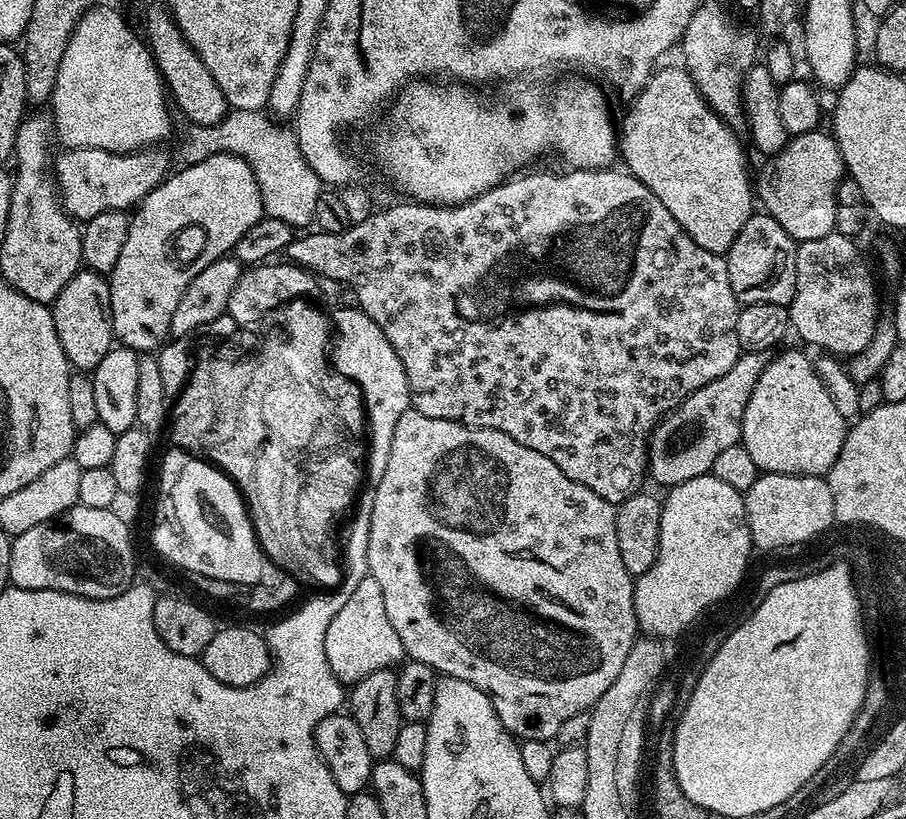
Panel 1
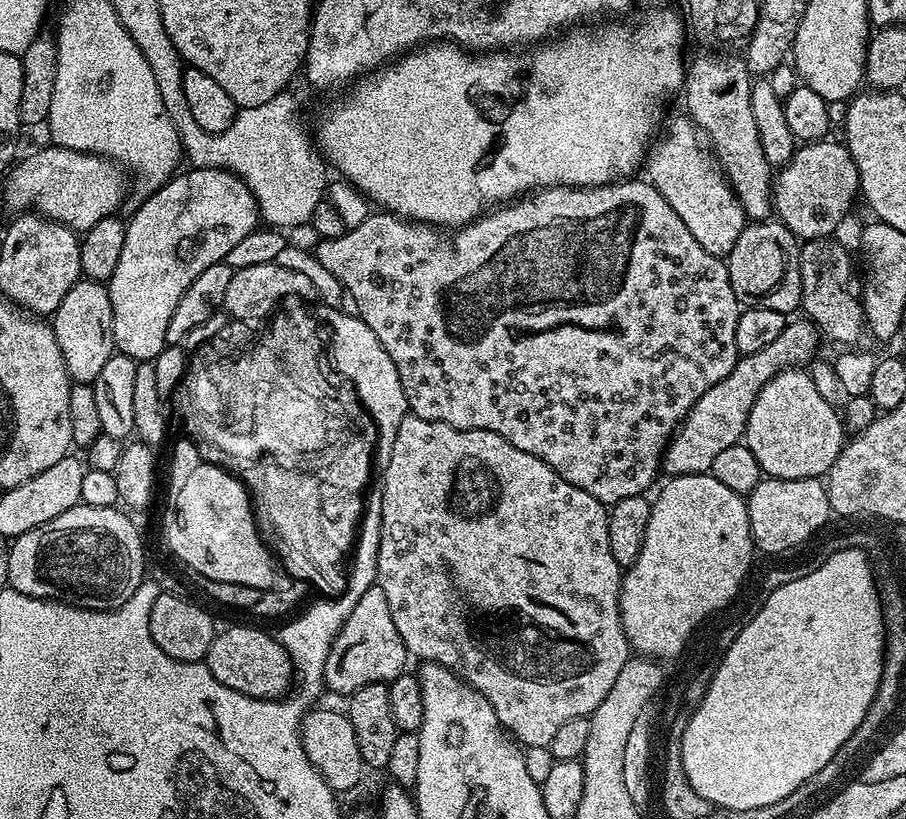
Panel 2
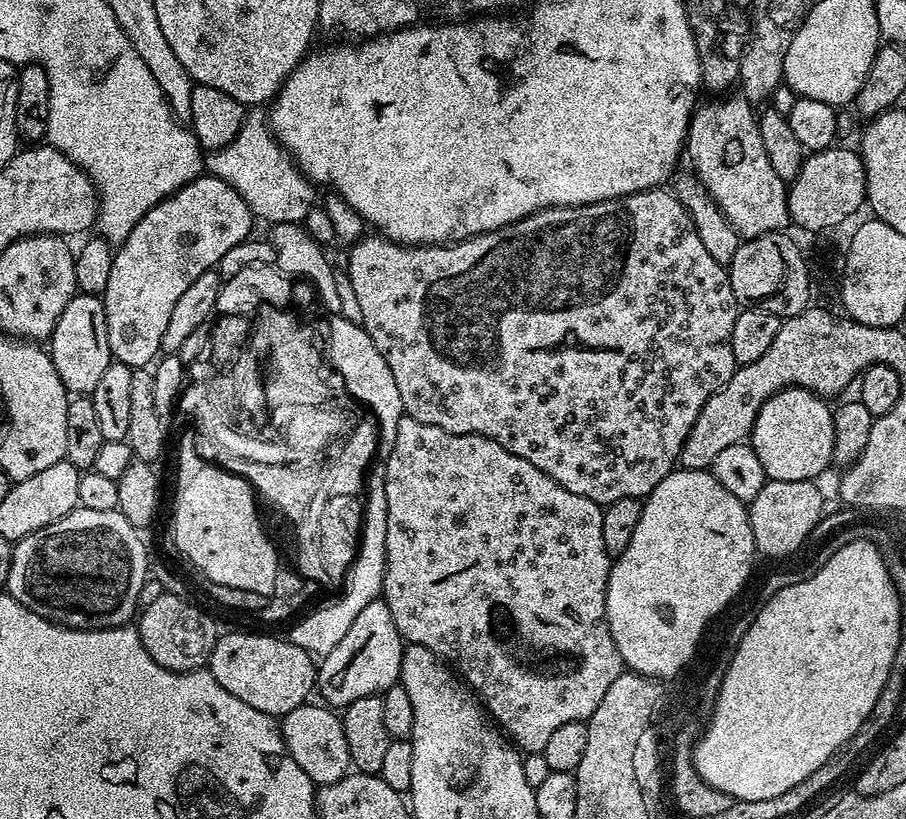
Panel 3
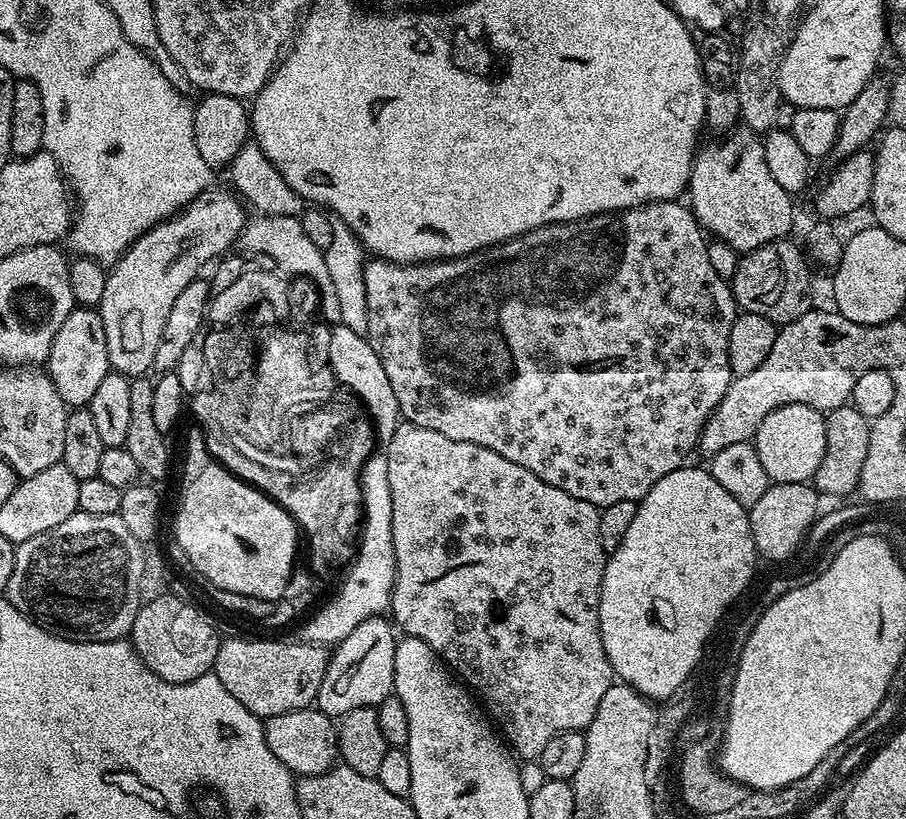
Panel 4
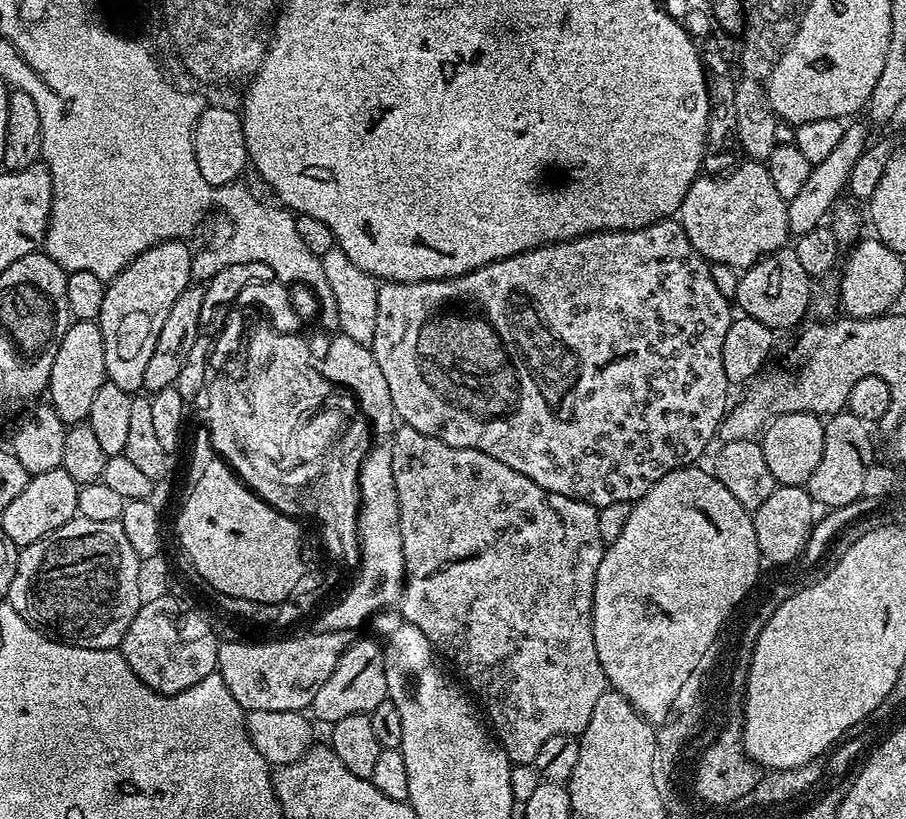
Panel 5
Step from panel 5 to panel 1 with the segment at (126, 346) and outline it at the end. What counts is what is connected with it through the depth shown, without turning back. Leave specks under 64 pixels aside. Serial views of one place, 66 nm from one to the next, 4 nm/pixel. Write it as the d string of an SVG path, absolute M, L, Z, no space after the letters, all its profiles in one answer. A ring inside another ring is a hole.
M223 152L222 154L214 154L197 164L184 164L181 169L181 172L173 171L158 187L150 190L150 194L146 194L144 200L136 205L128 221L128 233L126 234L126 242L122 245L122 254L118 254L118 262L114 262L114 270L110 273L108 280L113 337L123 347L133 348L137 354L155 353L160 345L169 339L170 318L174 318L174 310L177 308L178 302L182 302L182 294L186 294L186 286L190 286L190 282L194 282L194 278L198 278L198 274L202 274L202 270L206 270L206 266L210 266L210 262L229 255L235 249L238 238L242 238L242 234L246 234L246 230L250 230L250 226L254 226L254 222L258 222L265 215L258 178L254 178L254 170L250 170L250 166L242 157Z

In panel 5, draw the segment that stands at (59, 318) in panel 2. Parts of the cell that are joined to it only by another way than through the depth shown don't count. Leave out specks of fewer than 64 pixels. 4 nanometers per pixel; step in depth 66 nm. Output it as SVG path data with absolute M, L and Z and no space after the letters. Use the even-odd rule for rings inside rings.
M78 320L69 323L66 334L58 346L58 354L54 354L54 366L50 366L50 378L46 389L47 399L58 414L58 418L62 418L66 426L85 423L90 414L90 405L94 403L98 390L105 382L106 350L102 350L102 330L99 323L95 320Z

